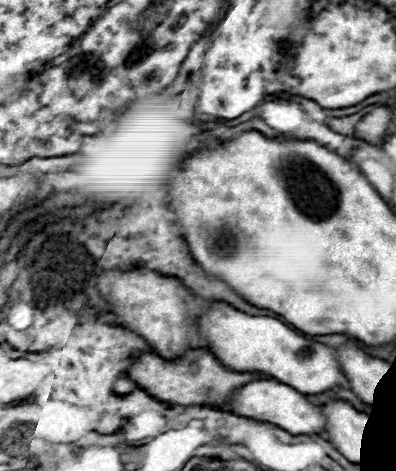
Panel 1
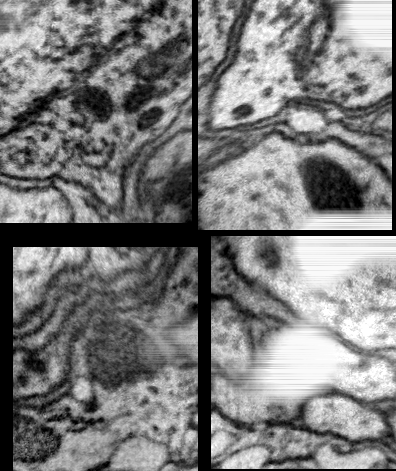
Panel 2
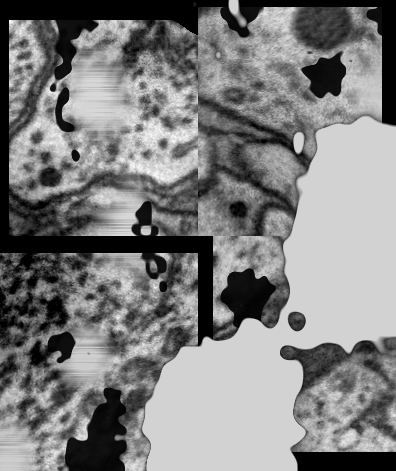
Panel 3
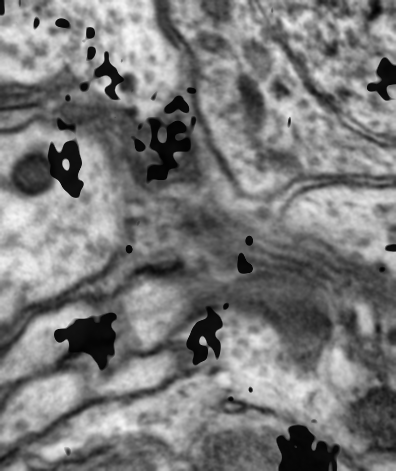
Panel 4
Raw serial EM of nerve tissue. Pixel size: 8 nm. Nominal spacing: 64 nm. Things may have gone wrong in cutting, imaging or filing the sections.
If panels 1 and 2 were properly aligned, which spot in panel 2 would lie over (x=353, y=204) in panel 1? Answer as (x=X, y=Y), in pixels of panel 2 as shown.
(x=373, y=205)

